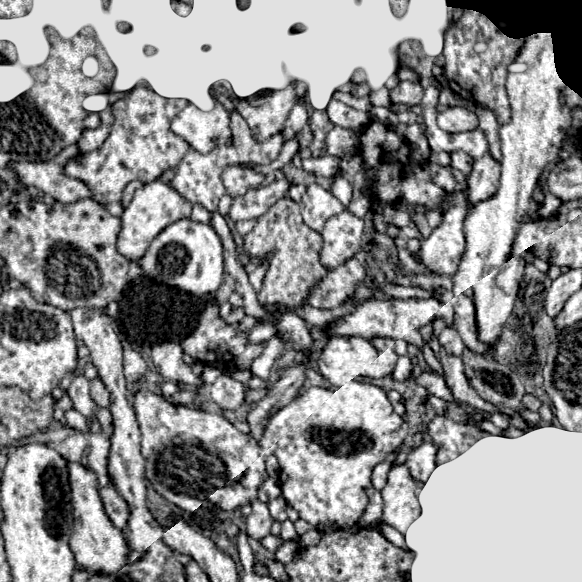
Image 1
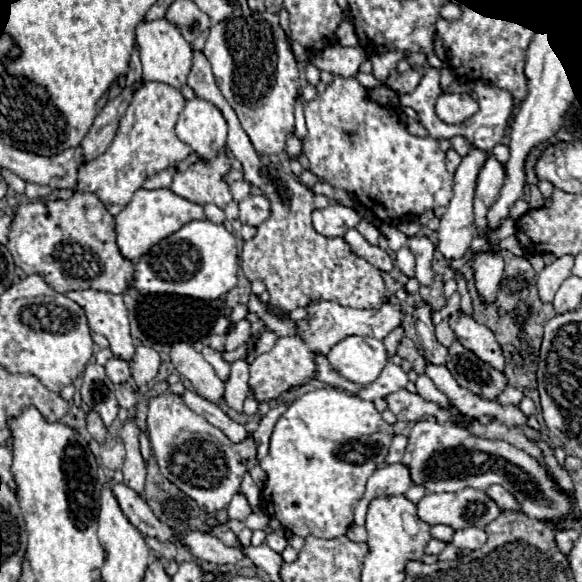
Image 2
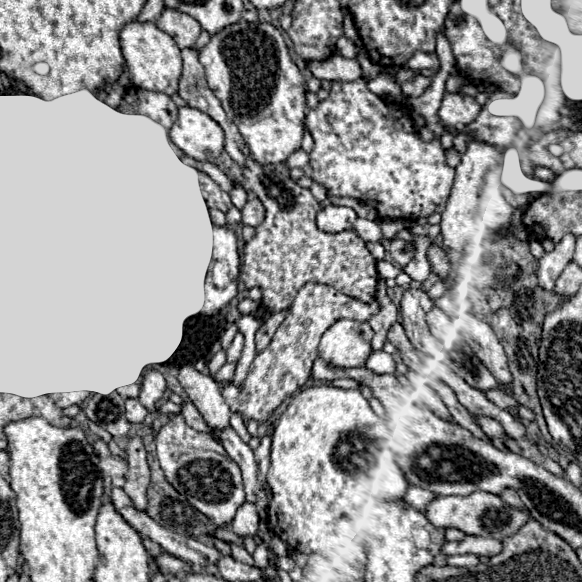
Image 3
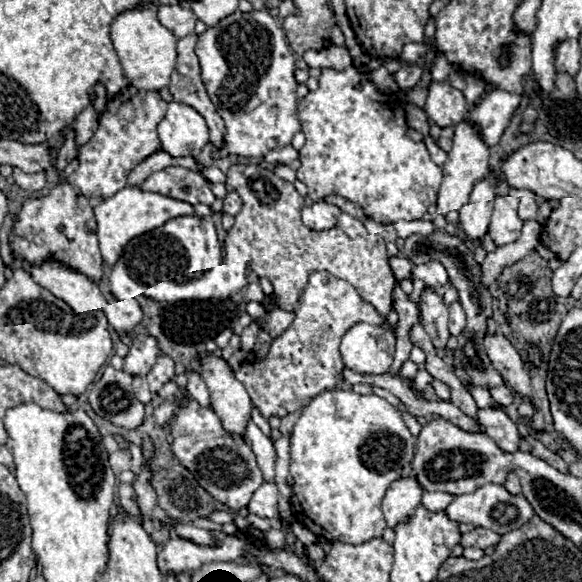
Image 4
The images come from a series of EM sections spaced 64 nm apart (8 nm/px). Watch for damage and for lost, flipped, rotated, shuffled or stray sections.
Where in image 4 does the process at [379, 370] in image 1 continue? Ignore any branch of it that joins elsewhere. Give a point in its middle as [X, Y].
[367, 350]

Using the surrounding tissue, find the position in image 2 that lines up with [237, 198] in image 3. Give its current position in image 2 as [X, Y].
[235, 194]

